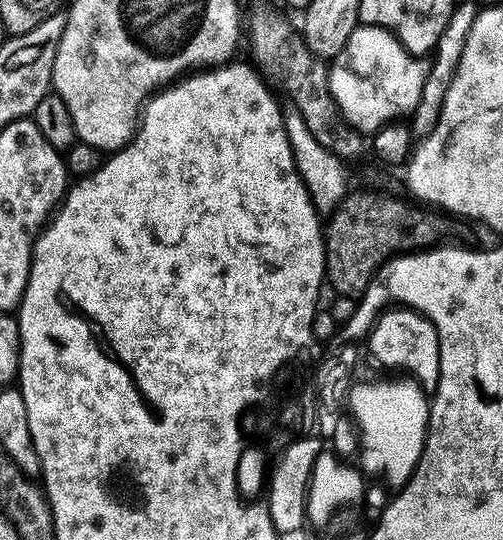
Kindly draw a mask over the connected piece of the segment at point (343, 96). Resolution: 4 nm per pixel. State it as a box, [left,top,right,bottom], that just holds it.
[329,25,425,133]

